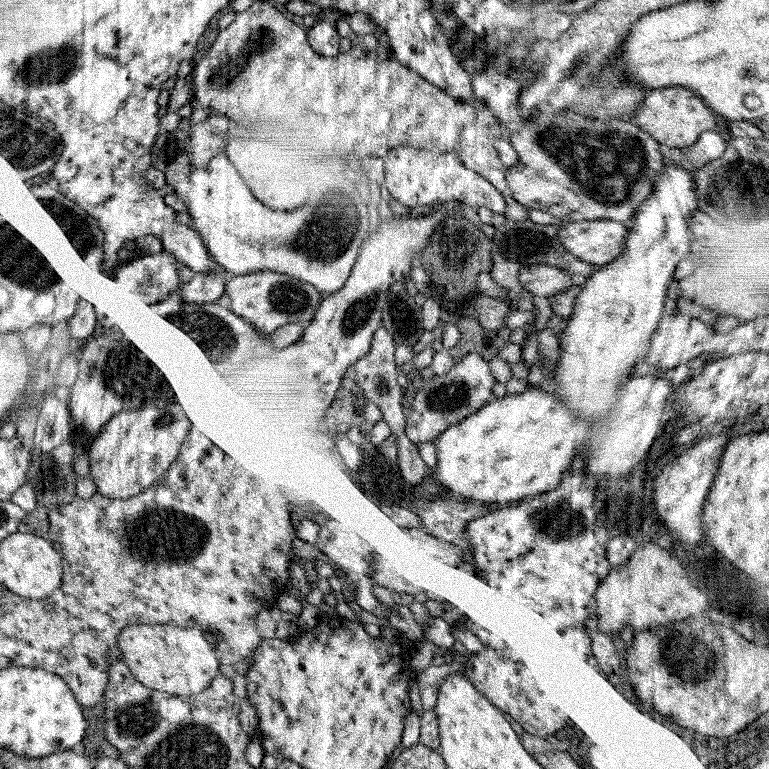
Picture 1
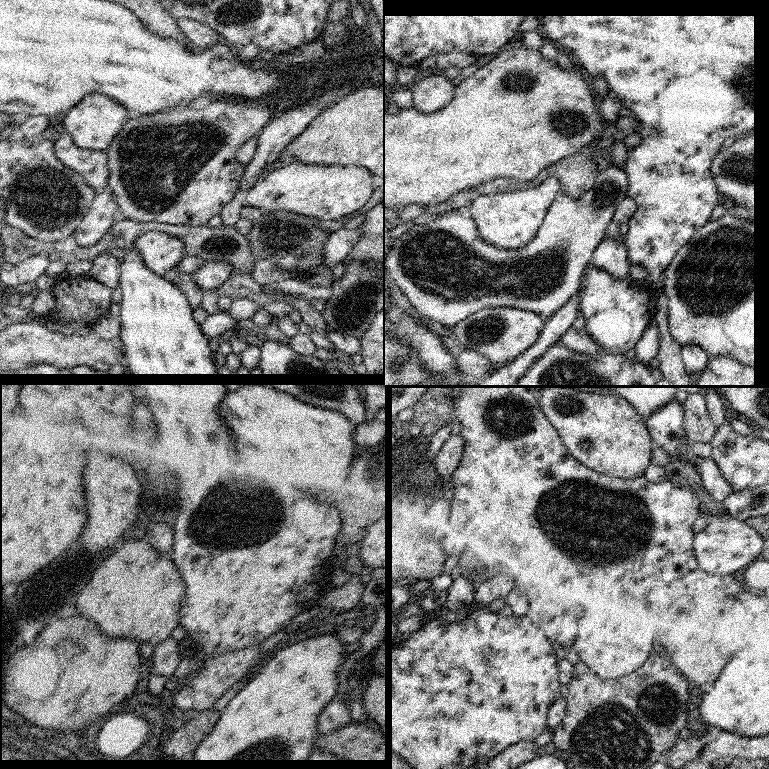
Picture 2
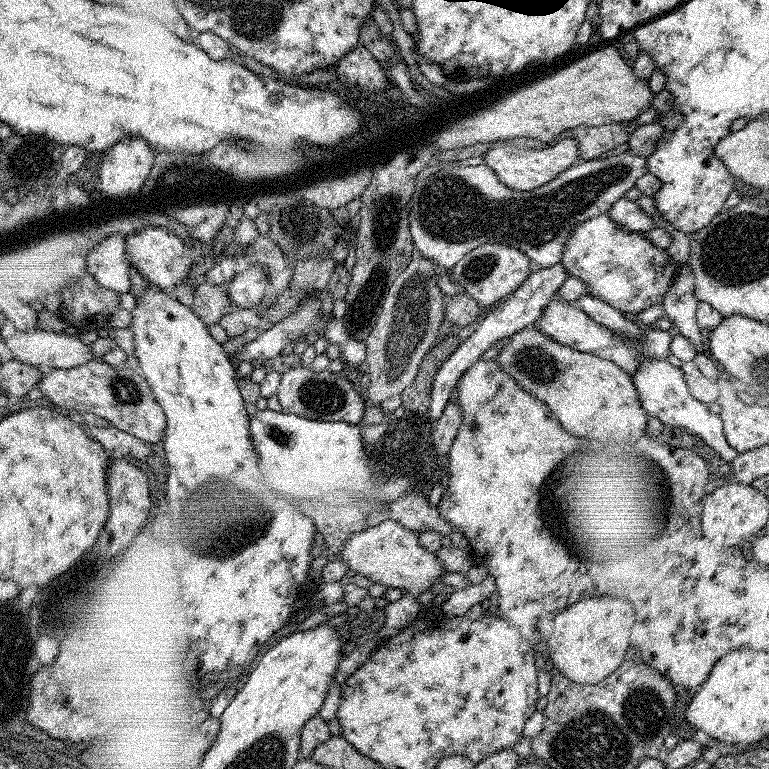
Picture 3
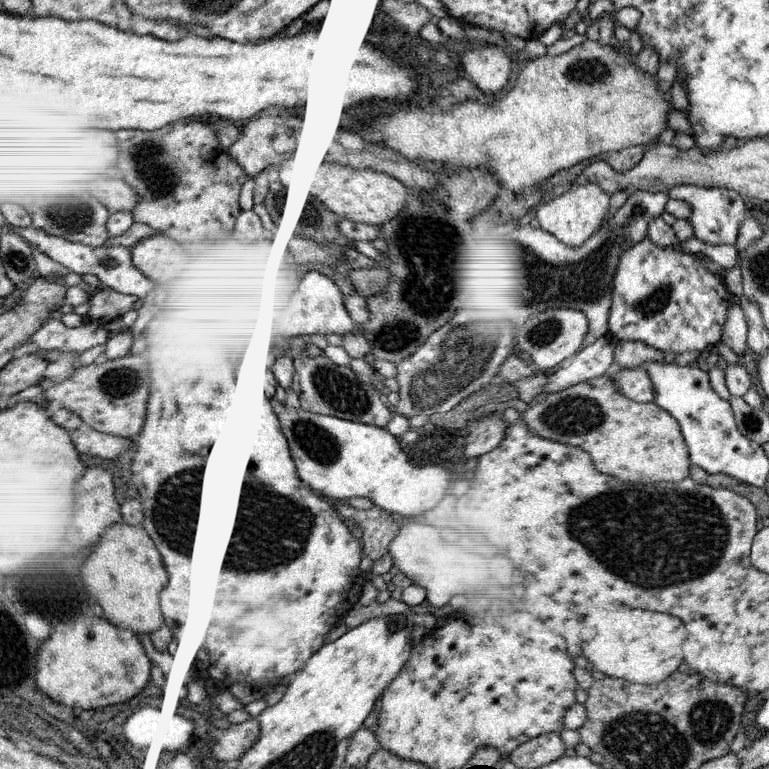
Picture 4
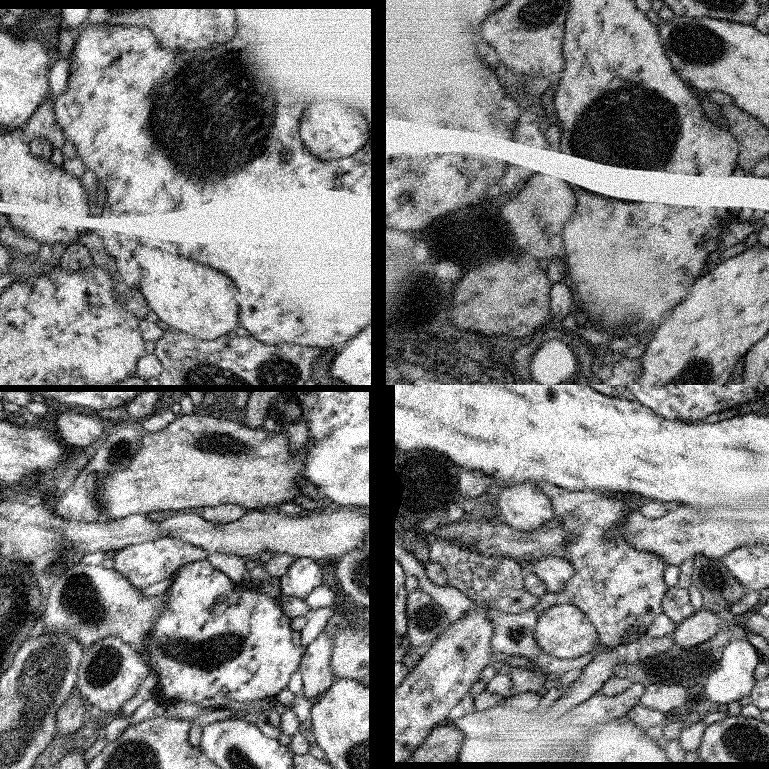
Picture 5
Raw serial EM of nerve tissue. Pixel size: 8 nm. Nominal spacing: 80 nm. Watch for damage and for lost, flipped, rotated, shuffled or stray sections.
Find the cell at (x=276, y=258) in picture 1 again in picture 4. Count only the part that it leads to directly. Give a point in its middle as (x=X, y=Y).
(x=531, y=274)

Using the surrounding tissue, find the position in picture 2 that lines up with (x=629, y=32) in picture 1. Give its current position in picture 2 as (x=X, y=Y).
(x=128, y=30)

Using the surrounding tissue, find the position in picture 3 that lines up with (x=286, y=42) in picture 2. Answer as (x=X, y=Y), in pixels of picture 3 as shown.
(x=298, y=63)

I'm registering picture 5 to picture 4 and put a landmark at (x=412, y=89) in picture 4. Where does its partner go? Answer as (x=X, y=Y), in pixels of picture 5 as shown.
(x=10, y=459)

